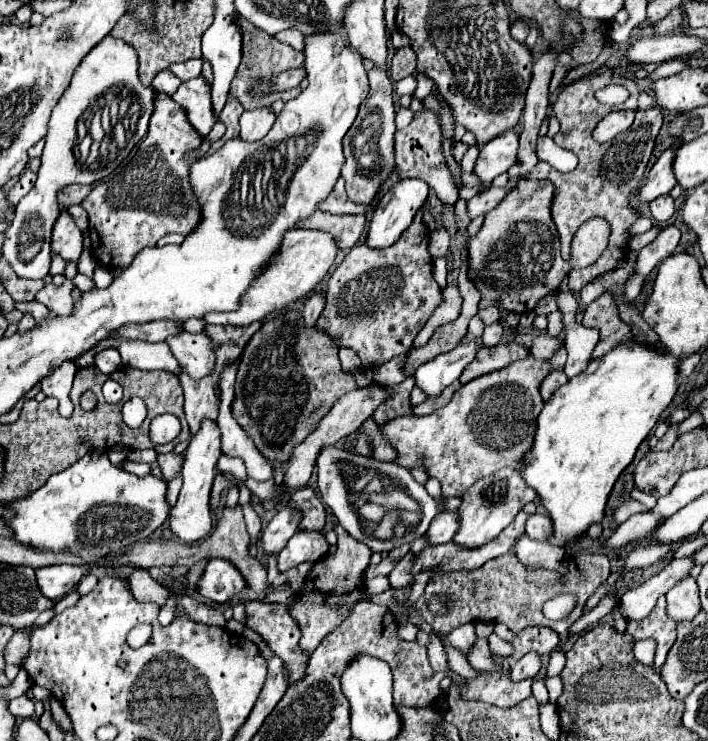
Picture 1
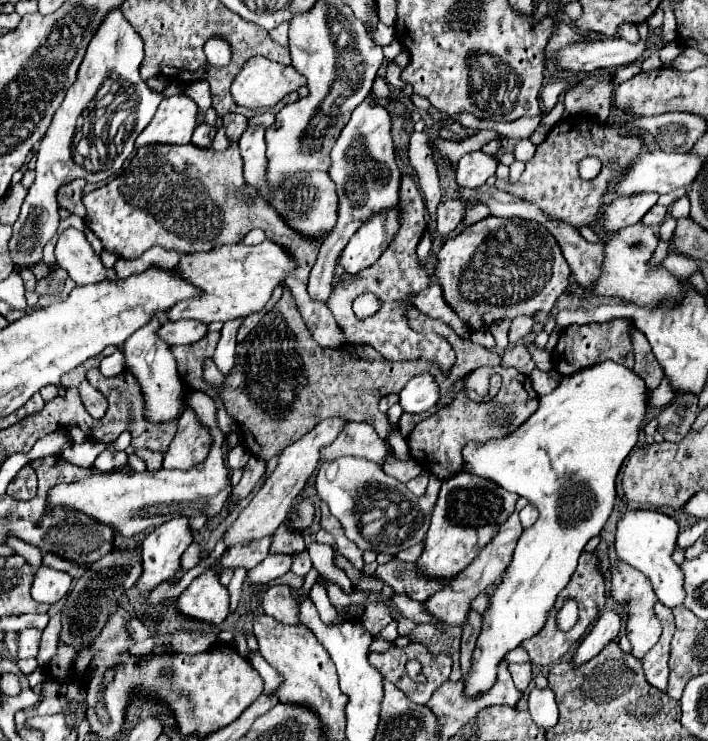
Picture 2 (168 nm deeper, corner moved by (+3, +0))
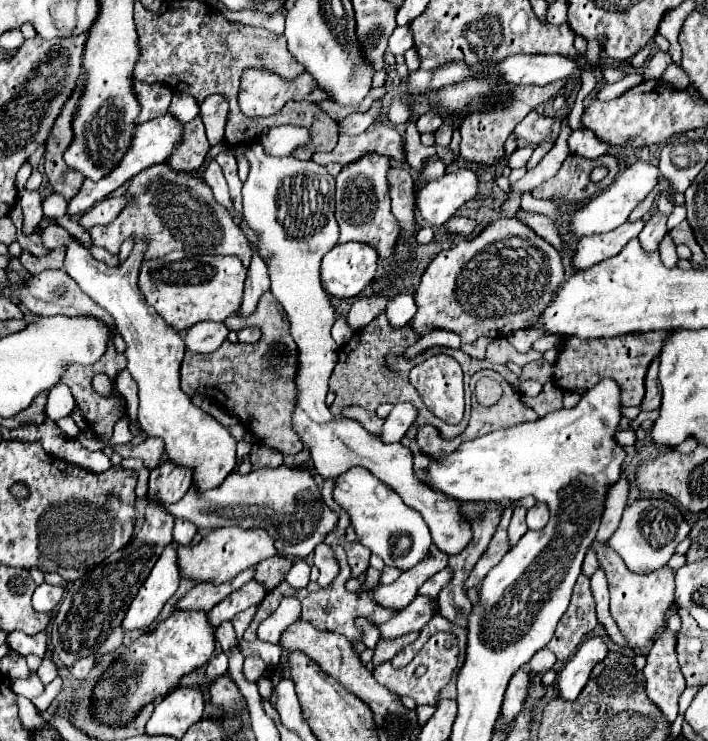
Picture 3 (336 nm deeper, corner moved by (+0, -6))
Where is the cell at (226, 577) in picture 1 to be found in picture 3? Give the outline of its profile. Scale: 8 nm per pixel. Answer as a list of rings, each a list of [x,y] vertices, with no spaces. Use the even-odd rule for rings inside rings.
[[[175,609],[153,633],[139,637],[123,655],[117,655],[117,663],[95,685],[93,701],[99,721],[105,725],[131,721],[141,707],[171,693],[183,675],[205,665],[213,657],[213,649],[215,629],[209,623],[207,611]]]

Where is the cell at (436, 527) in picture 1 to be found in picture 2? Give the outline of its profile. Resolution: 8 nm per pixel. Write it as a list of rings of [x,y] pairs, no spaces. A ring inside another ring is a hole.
[[[422,543],[412,545],[412,547],[408,547],[408,549],[400,551],[400,553],[396,553],[394,557],[396,557],[398,561],[416,561],[416,559],[420,557],[420,553],[422,553]]]

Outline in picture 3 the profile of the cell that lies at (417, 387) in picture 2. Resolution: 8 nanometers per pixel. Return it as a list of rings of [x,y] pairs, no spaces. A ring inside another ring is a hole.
[[[397,403],[393,407],[393,411],[389,413],[389,417],[385,419],[385,425],[383,425],[383,431],[381,431],[381,439],[385,443],[395,443],[399,441],[405,431],[417,421],[417,409],[415,405],[411,403]]]

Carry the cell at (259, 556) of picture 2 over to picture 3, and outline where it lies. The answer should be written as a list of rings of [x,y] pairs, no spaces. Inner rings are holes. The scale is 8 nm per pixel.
[[[255,567],[239,573],[237,577],[233,577],[231,581],[225,581],[221,585],[215,585],[213,581],[197,583],[191,591],[185,593],[185,597],[179,599],[177,607],[179,609],[203,609],[203,611],[209,611],[213,605],[223,601],[223,597],[227,597],[231,591],[243,587],[245,583],[249,583],[253,577],[255,577]]]

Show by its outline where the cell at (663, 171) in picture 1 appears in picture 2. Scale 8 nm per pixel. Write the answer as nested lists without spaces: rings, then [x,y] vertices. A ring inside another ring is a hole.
[[[642,193],[636,197],[622,197],[620,201],[612,201],[602,215],[602,225],[606,233],[616,233],[622,227],[638,223],[650,207],[654,207],[658,201],[658,193]]]

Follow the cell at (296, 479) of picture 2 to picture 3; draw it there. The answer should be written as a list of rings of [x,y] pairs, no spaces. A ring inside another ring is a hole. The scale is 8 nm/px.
[[[221,527],[221,529],[211,529],[203,535],[201,543],[193,547],[177,547],[179,551],[179,569],[181,575],[197,581],[229,581],[237,573],[261,563],[267,557],[273,557],[277,553],[273,537],[267,533],[267,529],[261,527],[251,527],[251,529],[241,529],[241,527]]]

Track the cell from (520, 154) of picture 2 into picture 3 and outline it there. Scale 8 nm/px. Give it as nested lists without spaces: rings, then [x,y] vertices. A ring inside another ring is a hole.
[[[521,147],[517,149],[511,157],[509,157],[509,167],[515,169],[515,167],[525,167],[527,161],[531,159],[531,153],[533,153],[533,147]]]

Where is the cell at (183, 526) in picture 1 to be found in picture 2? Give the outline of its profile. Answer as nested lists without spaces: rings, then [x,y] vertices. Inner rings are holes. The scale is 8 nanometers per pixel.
[[[186,517],[170,519],[142,541],[144,573],[136,581],[140,595],[152,591],[164,581],[172,581],[180,571],[180,557],[192,543],[192,531]]]

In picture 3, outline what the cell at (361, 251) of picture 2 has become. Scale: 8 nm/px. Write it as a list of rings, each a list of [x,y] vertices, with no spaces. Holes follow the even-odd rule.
[[[367,243],[335,245],[323,259],[321,283],[337,299],[359,295],[375,277],[377,249]]]

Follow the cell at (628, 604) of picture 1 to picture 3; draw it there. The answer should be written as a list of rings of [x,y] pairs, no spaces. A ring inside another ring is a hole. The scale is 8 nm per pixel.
[[[591,635],[587,637],[577,653],[567,661],[567,665],[563,667],[563,671],[559,673],[559,695],[567,701],[573,701],[581,689],[585,687],[585,683],[589,681],[589,673],[591,669],[603,661],[607,657],[607,643],[603,641],[603,637],[599,635]]]

